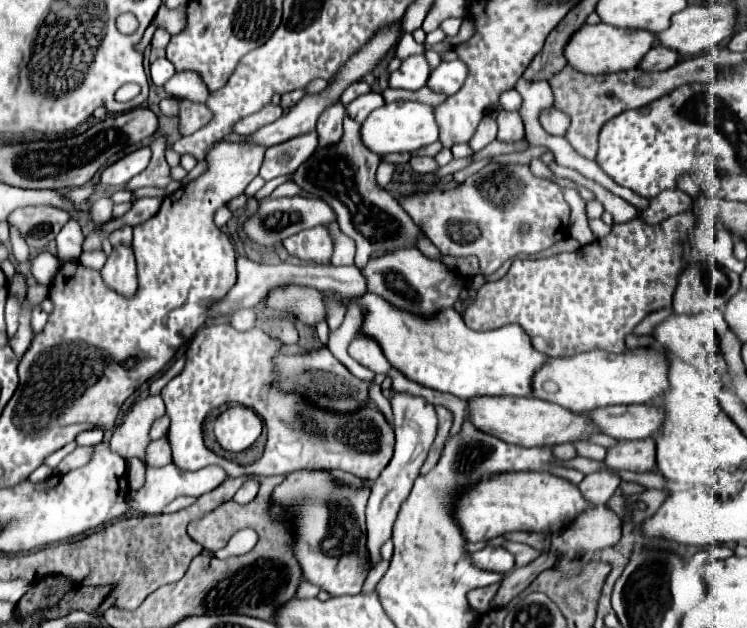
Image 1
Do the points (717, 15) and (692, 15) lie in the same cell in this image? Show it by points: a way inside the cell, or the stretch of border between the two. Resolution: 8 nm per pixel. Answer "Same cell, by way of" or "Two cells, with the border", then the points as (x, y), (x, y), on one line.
Same cell, by way of (704, 15)

